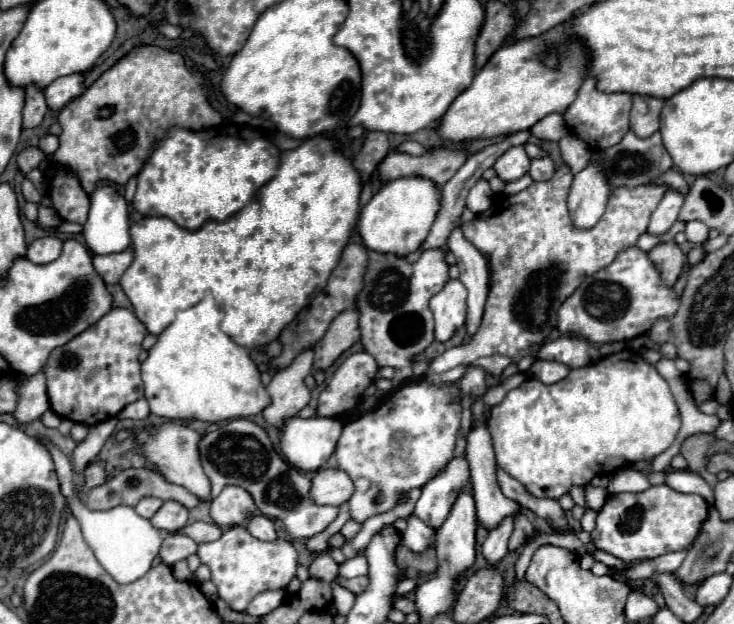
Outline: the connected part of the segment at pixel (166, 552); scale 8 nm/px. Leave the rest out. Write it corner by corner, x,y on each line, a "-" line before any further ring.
166,535
162,541
162,549
160,549
160,557
166,565
174,565
182,559
186,559
188,555
192,555
196,551
196,541
192,541
188,535

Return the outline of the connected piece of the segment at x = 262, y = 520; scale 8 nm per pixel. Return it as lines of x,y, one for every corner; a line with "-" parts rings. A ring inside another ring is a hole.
264,515
252,517
246,527
248,527
248,531
250,531
256,539
262,539
262,541
276,541
276,539
278,539
274,521
268,519
268,517
264,517

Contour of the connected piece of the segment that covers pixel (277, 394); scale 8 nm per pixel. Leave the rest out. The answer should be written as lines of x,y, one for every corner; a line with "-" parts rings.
312,351
300,353
294,363
278,371
266,387
272,403
262,411
264,421
276,429
282,429
286,419
296,417
310,401
310,389
304,385
304,377
312,373

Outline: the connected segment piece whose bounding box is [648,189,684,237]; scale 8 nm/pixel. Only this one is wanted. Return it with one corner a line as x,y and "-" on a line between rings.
668,189
660,201
660,205
656,207
656,211
652,213
650,217
650,223
648,223
648,233
650,235
664,235
670,231
670,227
674,225
674,221
678,219
678,213
680,213
680,207
684,203
684,195
680,191
674,191
674,189

